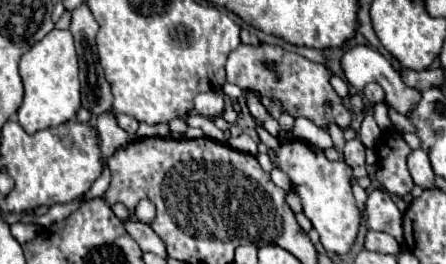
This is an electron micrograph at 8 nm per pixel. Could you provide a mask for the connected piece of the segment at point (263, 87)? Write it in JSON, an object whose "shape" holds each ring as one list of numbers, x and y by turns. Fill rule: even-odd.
{"shape":[[260,43,258,47,240,45,230,53,226,63,228,83,238,85,242,91,254,91,260,97,270,97,272,101,278,101,282,105,284,113,292,117,306,117,324,131,328,131,330,123,338,125,340,129,346,129,352,121,352,111,332,89,330,77,332,71,326,65,284,51,278,45,266,45,266,43]]}

